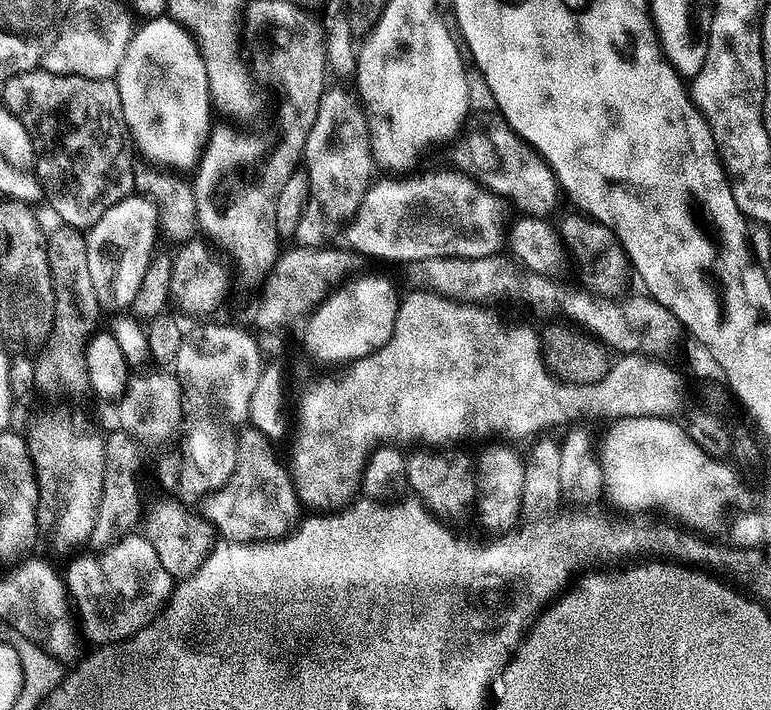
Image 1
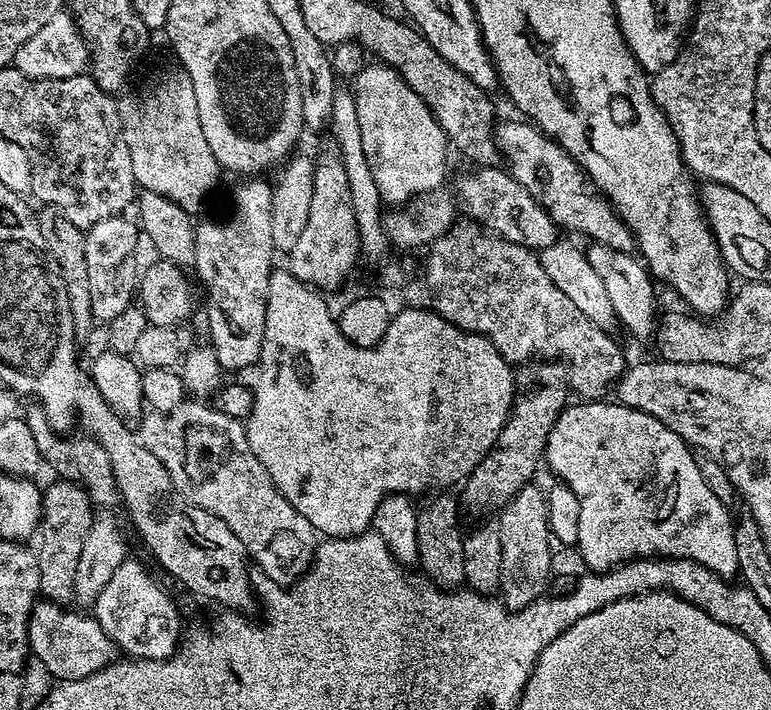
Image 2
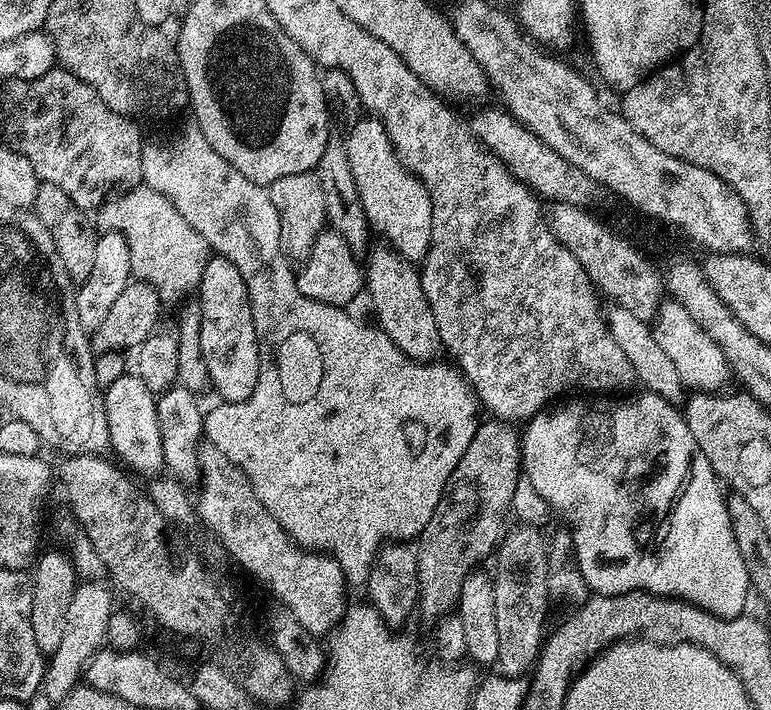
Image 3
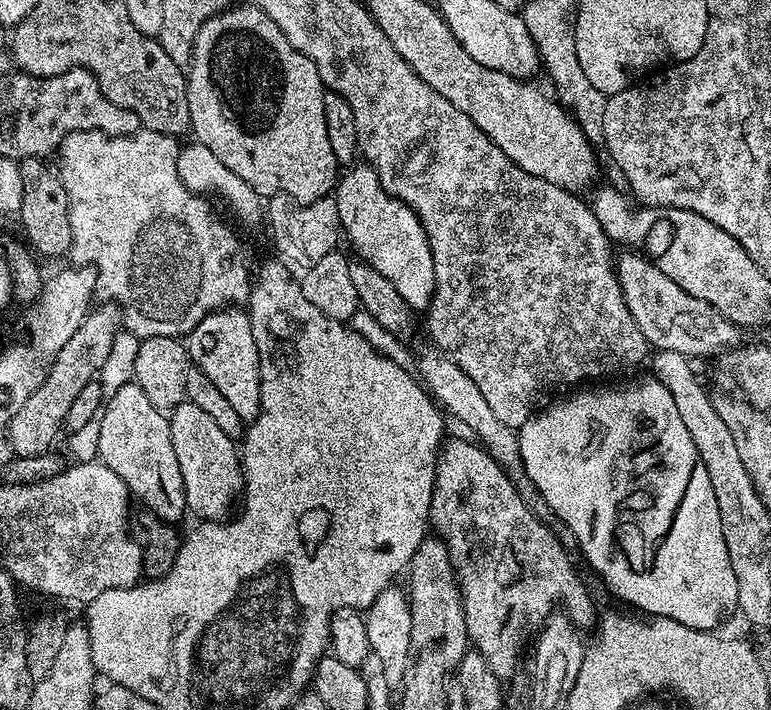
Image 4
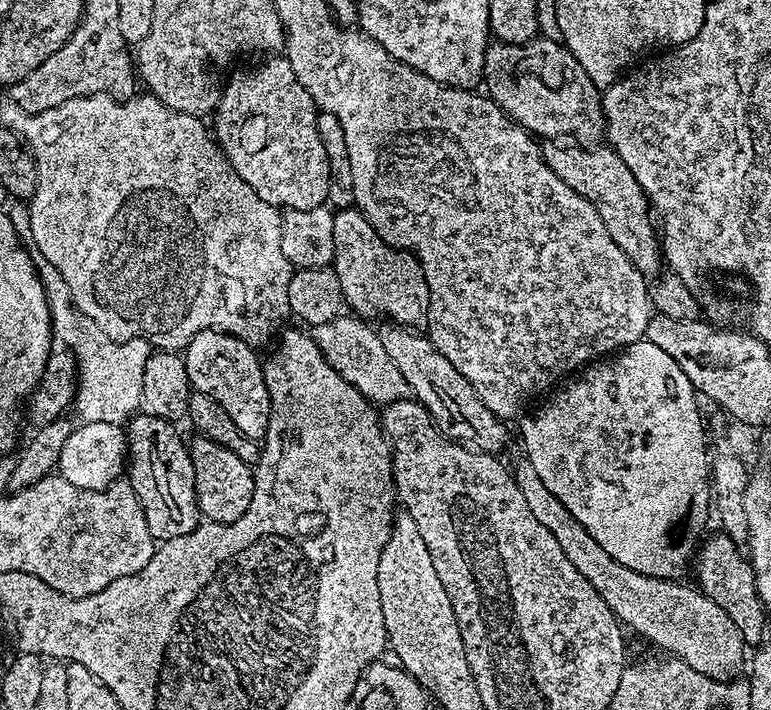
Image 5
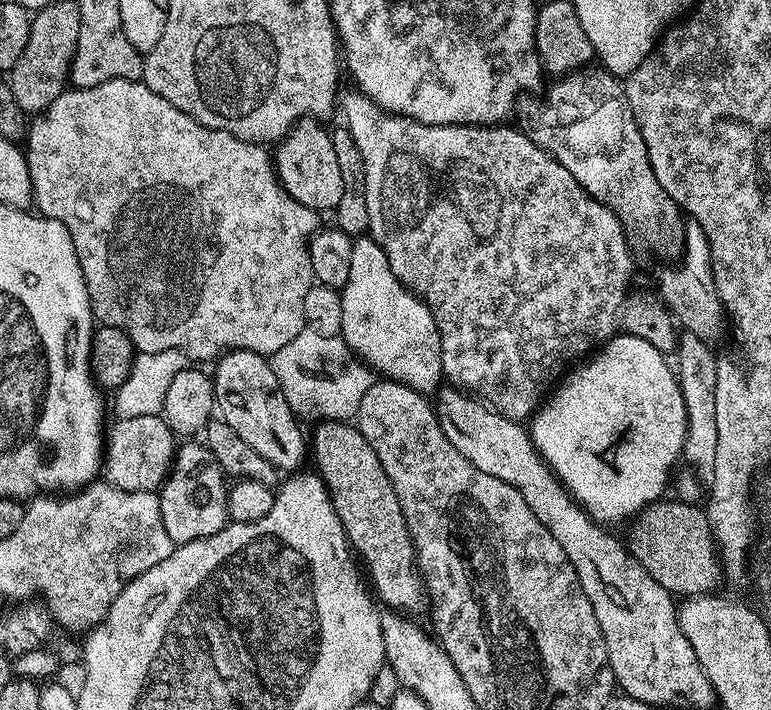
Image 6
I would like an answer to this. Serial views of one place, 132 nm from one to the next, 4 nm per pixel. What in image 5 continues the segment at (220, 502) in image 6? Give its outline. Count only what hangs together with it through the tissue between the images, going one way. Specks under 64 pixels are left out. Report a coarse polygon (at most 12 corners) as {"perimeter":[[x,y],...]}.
{"perimeter":[[167,419],[129,421],[139,487],[165,545],[213,523],[194,454]]}

